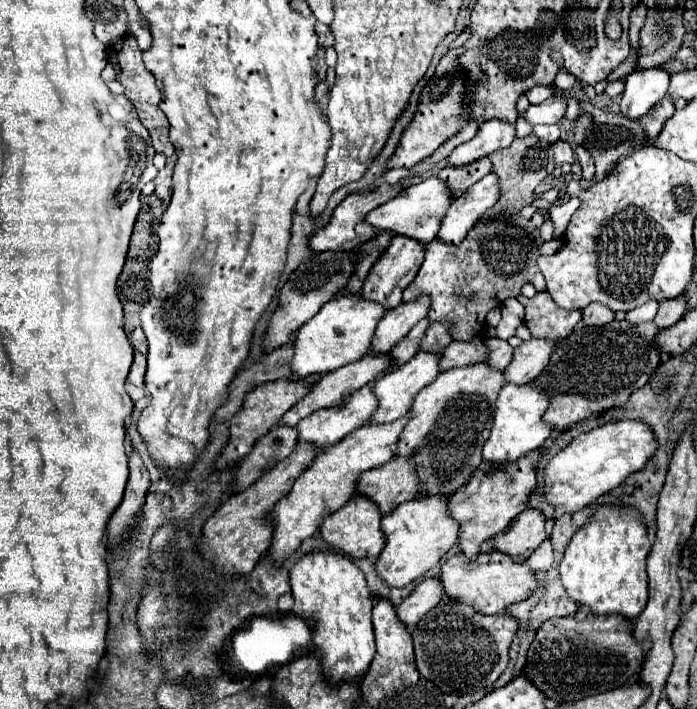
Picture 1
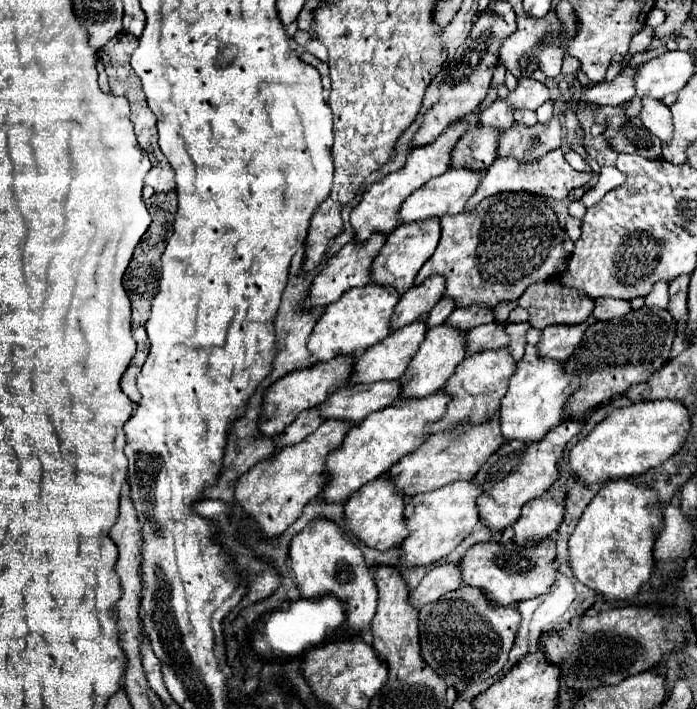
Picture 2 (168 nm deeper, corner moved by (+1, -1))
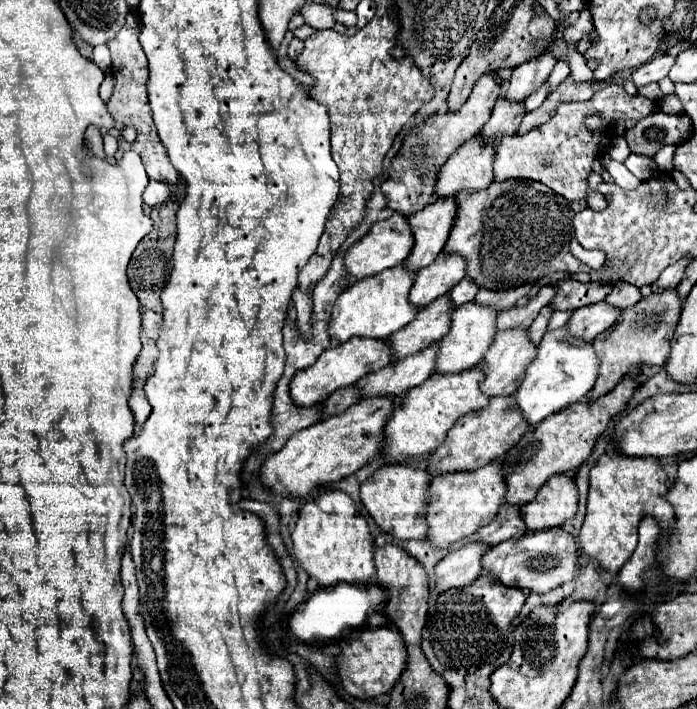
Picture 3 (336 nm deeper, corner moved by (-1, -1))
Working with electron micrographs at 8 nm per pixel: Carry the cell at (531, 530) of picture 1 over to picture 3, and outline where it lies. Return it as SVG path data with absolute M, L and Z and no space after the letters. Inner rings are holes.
M555 474L547 484L541 486L535 500L521 508L523 520L529 530L545 530L561 526L577 512L577 486L571 476Z

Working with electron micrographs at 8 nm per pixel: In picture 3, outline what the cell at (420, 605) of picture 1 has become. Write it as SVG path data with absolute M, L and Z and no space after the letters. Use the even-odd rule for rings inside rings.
M469 542L459 550L449 552L435 568L437 576L437 592L447 592L451 588L469 586L475 578L479 578L483 566L481 558L489 550L489 544Z

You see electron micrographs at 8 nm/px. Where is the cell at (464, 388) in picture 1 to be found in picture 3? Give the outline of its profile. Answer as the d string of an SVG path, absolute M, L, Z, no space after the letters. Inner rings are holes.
M499 330L483 360L485 380L481 382L481 392L487 396L515 394L523 370L535 358L535 350L535 344L527 338L527 330Z

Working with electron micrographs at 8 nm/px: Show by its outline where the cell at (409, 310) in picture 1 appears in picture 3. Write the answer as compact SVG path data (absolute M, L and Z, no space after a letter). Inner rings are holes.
M443 254L425 268L417 272L415 284L411 288L411 302L419 308L431 304L439 296L447 294L467 272L467 262L459 254Z

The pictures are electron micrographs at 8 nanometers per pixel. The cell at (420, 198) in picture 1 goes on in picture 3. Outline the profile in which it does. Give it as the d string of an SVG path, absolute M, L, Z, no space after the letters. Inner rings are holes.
M477 134L451 154L439 172L435 198L447 198L465 190L483 190L493 182L495 140Z

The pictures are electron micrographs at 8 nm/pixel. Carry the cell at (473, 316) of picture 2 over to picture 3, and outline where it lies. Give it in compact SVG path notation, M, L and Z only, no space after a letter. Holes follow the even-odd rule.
M533 282L531 286L517 286L511 290L479 290L475 300L481 304L487 304L487 306L493 306L497 310L509 310L515 306L515 302L519 298L527 296L535 284L537 282Z

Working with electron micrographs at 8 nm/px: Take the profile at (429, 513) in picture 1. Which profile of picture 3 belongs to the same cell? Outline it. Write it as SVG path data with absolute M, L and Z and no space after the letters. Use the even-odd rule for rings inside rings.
M491 462L477 470L439 474L433 478L429 492L431 500L427 508L427 524L429 524L427 538L435 548L447 548L457 540L471 536L481 526L489 524L491 518L497 516L507 494L503 464Z

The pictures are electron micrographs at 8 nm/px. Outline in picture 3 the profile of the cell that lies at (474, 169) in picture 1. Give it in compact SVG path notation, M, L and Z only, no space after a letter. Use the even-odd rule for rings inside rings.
M499 98L489 122L483 126L483 134L491 136L495 140L501 140L503 136L515 134L519 130L519 122L527 114L523 102L507 102L507 98Z

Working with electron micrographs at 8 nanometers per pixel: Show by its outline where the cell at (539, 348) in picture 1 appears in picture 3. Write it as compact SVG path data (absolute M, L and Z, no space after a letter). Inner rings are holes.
M597 302L593 306L585 306L581 310L575 310L571 320L567 322L567 328L571 330L573 336L593 340L599 336L603 330L609 330L615 320L619 320L621 310L603 302Z

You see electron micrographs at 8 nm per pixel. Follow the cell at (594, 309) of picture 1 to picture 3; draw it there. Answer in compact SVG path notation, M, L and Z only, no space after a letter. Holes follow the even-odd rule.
M617 282L613 286L613 292L605 298L605 302L609 302L611 306L615 308L629 308L629 306L635 306L639 300L641 300L641 292L637 286L631 286L629 282Z

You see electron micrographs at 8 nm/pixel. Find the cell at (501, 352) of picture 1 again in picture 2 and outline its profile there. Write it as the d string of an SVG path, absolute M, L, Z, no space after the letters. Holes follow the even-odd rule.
M521 322L521 324L507 324L507 334L509 334L509 354L519 362L523 358L525 352L525 332L529 328L529 322Z

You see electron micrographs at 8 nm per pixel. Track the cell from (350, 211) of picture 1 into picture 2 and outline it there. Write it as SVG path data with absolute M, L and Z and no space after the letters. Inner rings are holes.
M465 120L449 126L449 130L445 130L445 134L441 134L441 138L437 138L437 142L431 142L429 146L419 146L413 148L407 156L407 162L401 170L385 176L383 180L371 184L365 188L361 202L351 210L351 228L355 232L353 242L363 242L367 240L371 234L381 232L381 234L389 234L393 232L399 222L397 222L397 210L403 204L403 200L413 194L417 188L421 188L425 182L429 182L435 176L445 174L445 170L449 170L449 154L457 142L457 138L461 138L461 134L465 132Z

